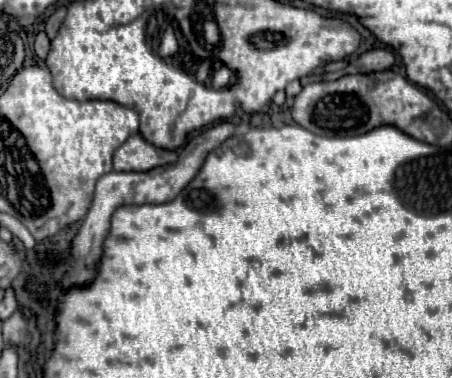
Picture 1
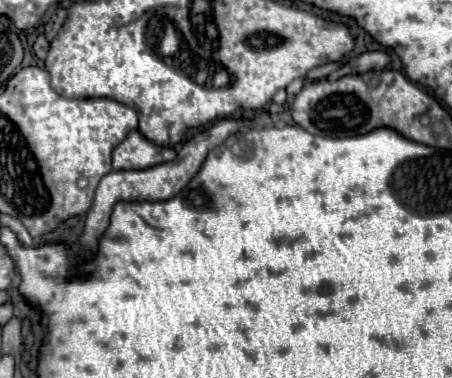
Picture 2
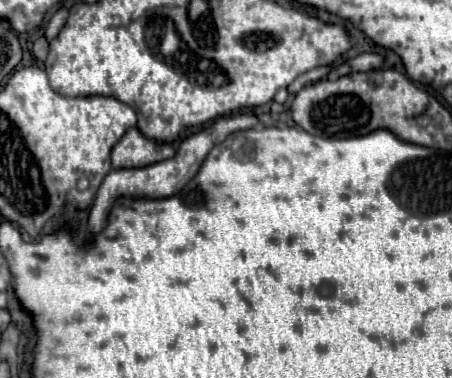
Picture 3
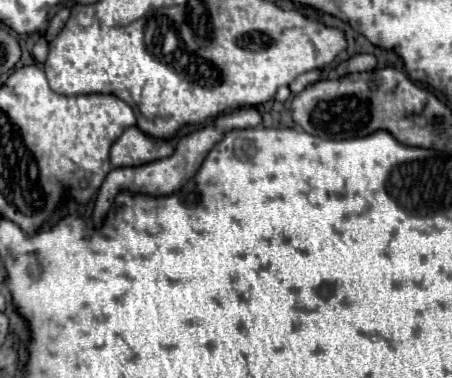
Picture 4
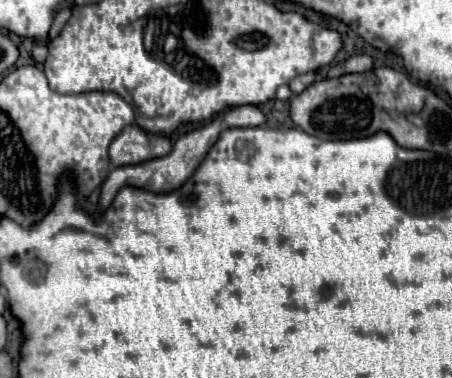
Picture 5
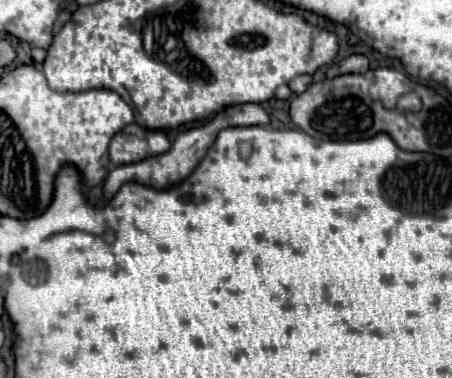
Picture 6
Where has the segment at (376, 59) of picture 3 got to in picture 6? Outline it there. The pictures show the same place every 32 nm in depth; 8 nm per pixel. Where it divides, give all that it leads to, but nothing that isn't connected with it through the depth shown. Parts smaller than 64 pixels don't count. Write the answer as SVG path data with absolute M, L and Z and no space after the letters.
M352 54L352 56L348 56L346 60L340 62L340 72L342 72L342 74L348 74L348 72L358 72L358 74L362 74L362 72L368 70L368 66L370 66L370 60L368 60L366 56L362 56L362 54Z

